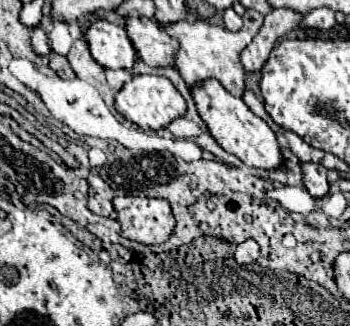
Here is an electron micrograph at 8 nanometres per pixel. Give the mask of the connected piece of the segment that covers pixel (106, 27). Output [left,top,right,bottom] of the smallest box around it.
[86,19,136,69]

